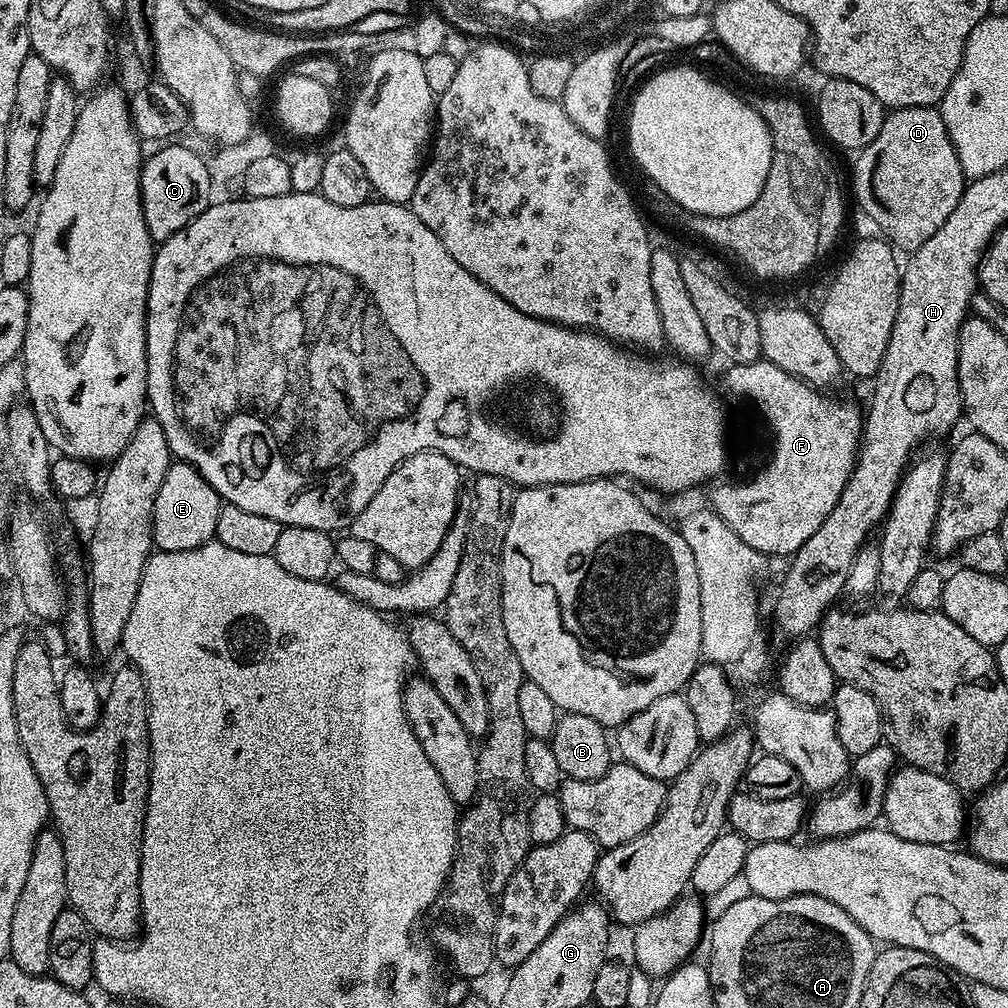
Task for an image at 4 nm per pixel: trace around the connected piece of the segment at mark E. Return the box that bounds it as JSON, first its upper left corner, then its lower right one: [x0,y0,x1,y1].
[152,462,222,552]

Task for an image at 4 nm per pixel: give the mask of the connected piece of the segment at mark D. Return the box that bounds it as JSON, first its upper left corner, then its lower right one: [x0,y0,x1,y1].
[852,106,966,254]

